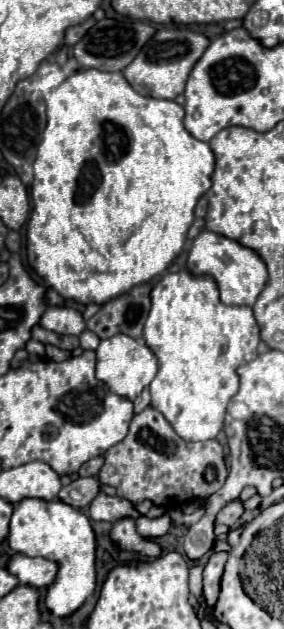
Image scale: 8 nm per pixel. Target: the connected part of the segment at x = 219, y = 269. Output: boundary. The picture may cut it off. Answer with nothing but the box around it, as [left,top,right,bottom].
[188,230,268,306]

